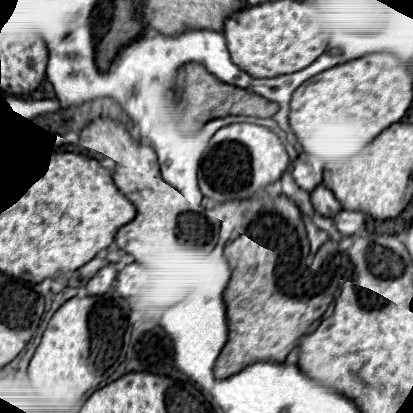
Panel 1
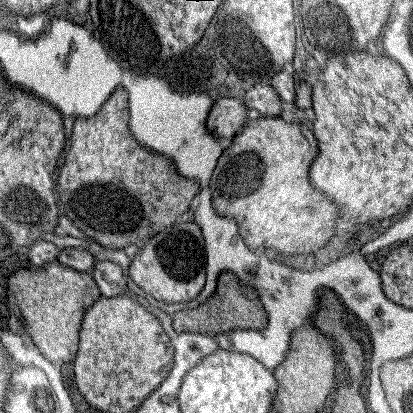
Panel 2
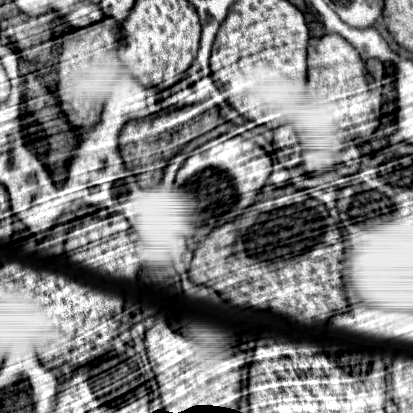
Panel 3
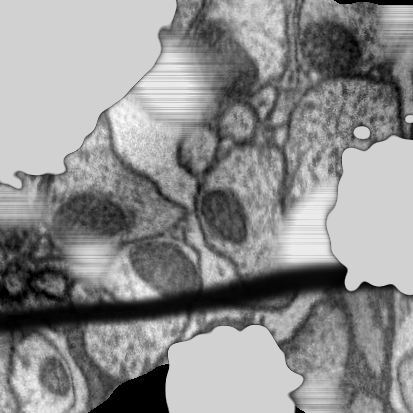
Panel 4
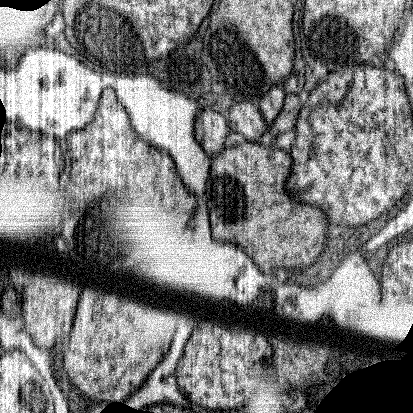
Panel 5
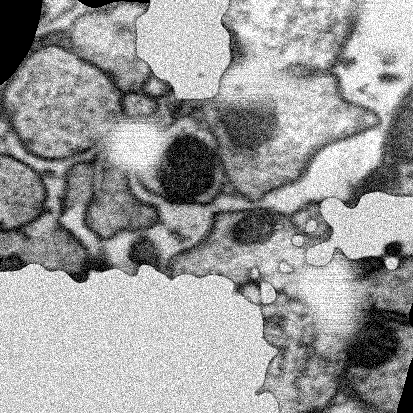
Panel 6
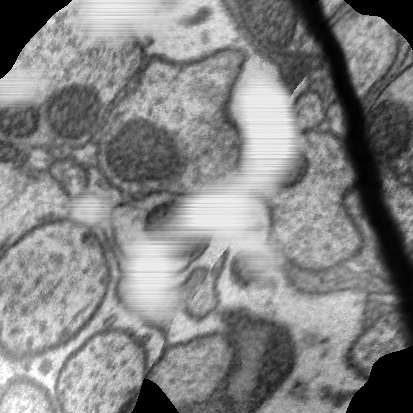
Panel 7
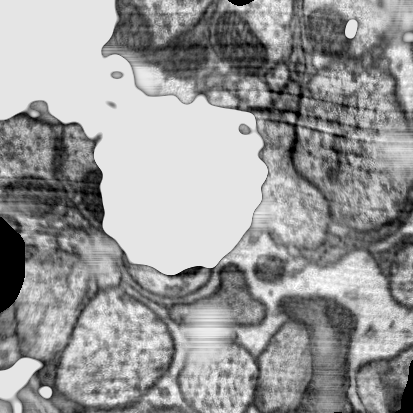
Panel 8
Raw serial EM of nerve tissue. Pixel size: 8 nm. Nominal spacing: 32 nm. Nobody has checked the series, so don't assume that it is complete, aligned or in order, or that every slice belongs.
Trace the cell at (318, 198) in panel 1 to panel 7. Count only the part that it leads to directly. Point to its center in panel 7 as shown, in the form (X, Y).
(72, 176)

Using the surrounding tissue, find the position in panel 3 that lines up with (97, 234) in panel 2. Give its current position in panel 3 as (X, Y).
(297, 199)

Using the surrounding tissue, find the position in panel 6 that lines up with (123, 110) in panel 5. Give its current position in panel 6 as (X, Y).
(350, 133)

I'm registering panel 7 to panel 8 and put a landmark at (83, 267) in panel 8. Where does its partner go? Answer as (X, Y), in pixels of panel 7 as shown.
(60, 193)

